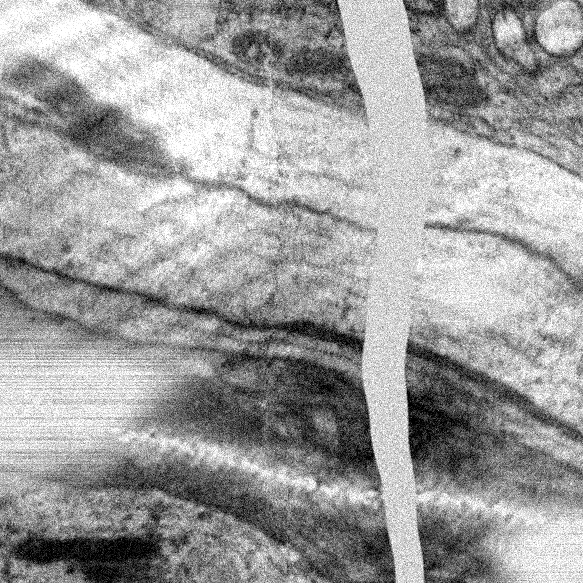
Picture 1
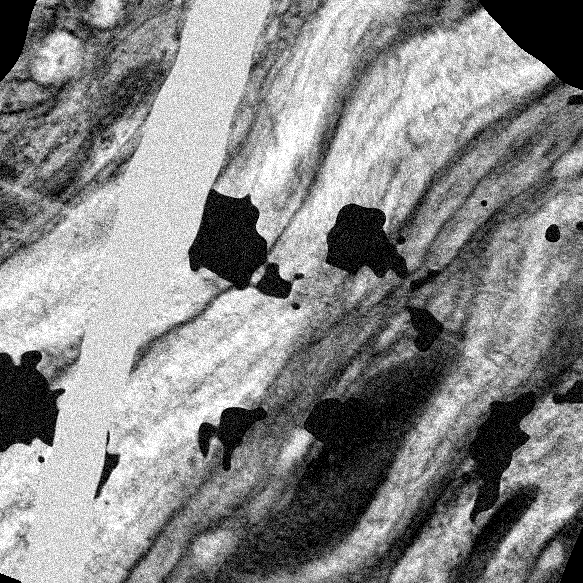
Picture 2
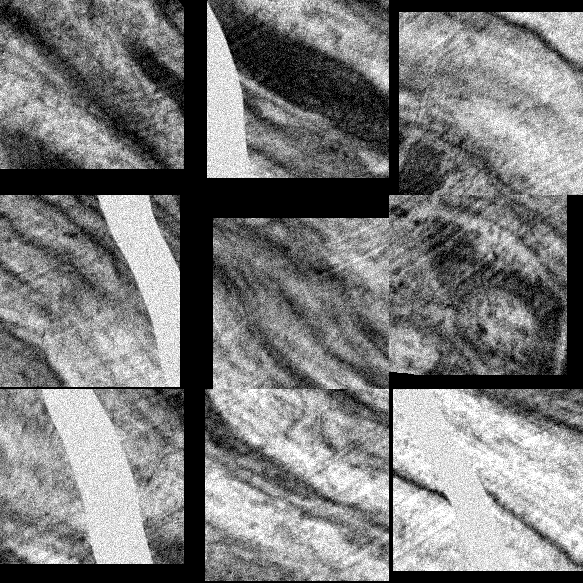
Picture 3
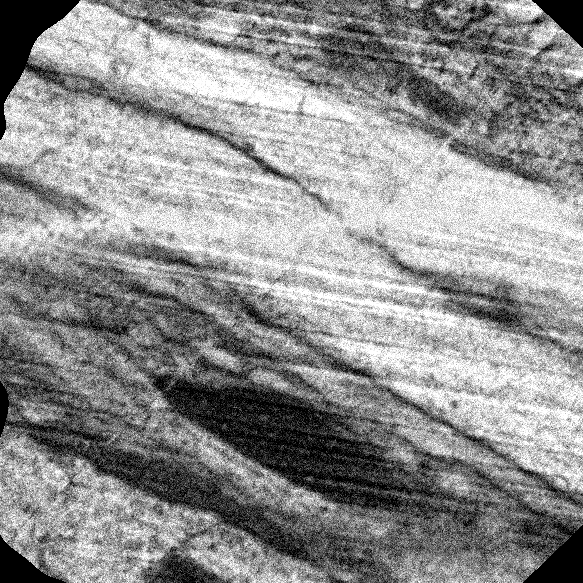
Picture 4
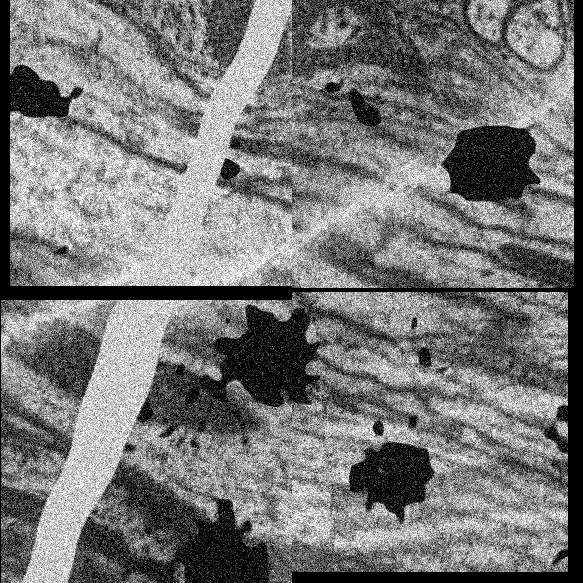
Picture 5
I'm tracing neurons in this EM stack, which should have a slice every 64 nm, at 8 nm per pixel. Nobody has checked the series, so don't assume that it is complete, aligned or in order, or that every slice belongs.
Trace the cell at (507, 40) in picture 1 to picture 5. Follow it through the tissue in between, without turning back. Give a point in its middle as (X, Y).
(495, 0)

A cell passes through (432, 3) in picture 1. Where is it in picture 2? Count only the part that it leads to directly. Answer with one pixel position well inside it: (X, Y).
(11, 95)

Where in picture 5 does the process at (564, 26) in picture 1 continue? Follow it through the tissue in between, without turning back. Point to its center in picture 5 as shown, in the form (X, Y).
(535, 34)

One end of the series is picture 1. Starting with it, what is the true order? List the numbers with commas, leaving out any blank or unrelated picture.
1, 4, 2, 3, 5

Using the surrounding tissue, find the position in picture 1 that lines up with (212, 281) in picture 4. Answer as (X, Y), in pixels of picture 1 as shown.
(318, 330)

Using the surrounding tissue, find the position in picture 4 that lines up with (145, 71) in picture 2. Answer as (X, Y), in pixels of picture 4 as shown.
(346, 37)

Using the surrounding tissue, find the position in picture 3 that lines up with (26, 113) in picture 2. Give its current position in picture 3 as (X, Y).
(476, 367)

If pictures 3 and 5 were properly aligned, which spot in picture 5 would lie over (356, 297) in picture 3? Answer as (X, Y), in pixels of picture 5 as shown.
(475, 458)

